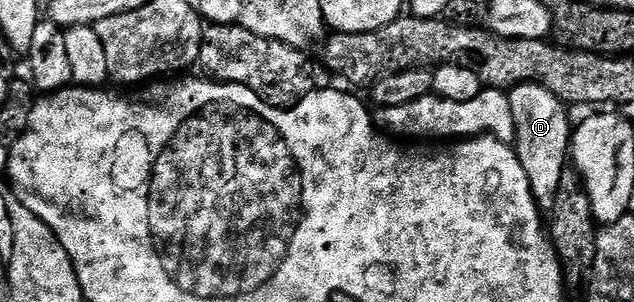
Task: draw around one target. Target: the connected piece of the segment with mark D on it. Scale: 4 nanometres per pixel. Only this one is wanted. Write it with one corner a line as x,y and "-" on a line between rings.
515,84
508,92
508,101
514,114
516,157
522,162
522,170
526,170
526,178
530,178
536,205
541,213
551,213
562,174
570,162
574,124
568,121
569,109
544,84

